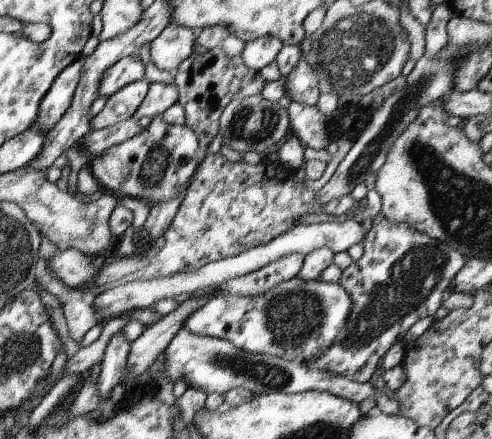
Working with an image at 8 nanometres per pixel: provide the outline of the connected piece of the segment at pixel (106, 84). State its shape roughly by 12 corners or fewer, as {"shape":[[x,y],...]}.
{"shape":[[139,54],[105,70],[99,96],[113,96],[145,78]]}

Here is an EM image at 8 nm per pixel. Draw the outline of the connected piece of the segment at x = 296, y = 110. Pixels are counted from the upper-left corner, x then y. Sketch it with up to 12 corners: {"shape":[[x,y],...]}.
{"shape":[[291,102],[289,132],[303,148],[327,150],[327,118]]}

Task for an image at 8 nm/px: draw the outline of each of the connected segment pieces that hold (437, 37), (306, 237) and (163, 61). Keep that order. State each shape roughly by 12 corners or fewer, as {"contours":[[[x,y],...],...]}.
{"contours":[[[439,4],[425,26],[425,54],[435,58],[447,46],[449,4]],[[355,220],[293,226],[267,246],[189,274],[131,282],[91,298],[97,322],[251,274],[291,254],[365,240]],[[167,24],[149,42],[155,68],[175,72],[195,46],[191,28]]]}

